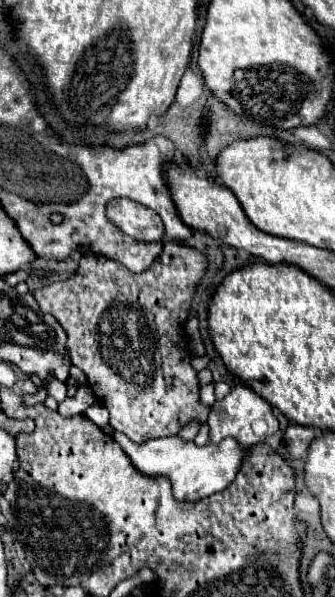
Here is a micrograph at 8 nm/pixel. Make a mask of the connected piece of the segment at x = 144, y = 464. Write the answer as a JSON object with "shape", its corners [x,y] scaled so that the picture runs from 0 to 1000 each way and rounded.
{"shape":[[[343,722],[343,739],[367,749],[367,755],[397,769],[397,779],[427,796],[504,796],[516,809],[516,829],[534,839],[588,839],[600,832],[624,832],[636,826],[666,822],[678,812],[701,806],[701,796],[719,786],[719,772],[731,772],[737,755],[749,749],[713,745],[701,735],[672,735],[654,745],[582,745],[576,739],[552,739],[540,732],[481,732],[481,735],[445,735],[421,745],[397,742],[379,729]]]}

